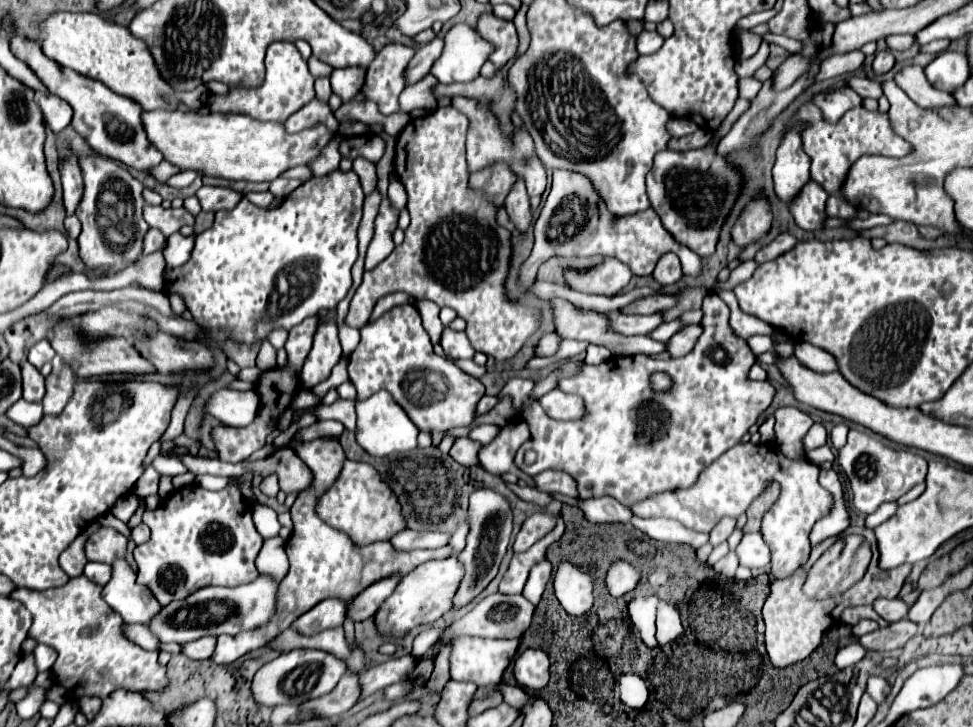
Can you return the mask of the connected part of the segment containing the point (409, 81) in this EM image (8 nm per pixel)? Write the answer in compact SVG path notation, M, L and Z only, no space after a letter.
M436 37L434 41L422 45L416 55L412 57L412 61L408 63L406 71L404 71L404 79L406 79L406 85L414 85L418 83L422 77L428 75L432 63L440 57L442 53L442 47L444 47L444 41L440 37Z

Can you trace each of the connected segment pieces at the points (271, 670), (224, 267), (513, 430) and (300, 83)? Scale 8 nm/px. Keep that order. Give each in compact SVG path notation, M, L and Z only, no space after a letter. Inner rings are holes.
M294 649L290 653L282 653L268 665L264 665L252 681L252 695L256 703L276 707L276 705L302 705L304 701L322 697L330 693L340 677L344 675L346 665L344 661L336 659L328 651L318 651L318 649ZM298 681L304 681L304 685L296 685Z
M350 169L350 171L332 171L324 177L316 177L312 181L306 181L302 183L298 189L294 189L278 209L274 211L266 211L266 209L260 209L256 205L252 205L250 201L240 201L234 209L230 211L218 211L216 213L216 219L212 223L210 229L198 233L194 237L194 249L190 253L190 259L180 265L180 267L174 267L174 269L164 269L162 277L164 277L164 287L162 287L162 293L168 296L176 293L184 299L188 311L192 313L194 321L198 325L202 325L208 333L204 335L204 339L212 345L214 339L228 339L228 337L234 337L234 339L240 339L240 341L246 341L246 343L254 343L254 341L264 341L266 335L272 331L272 329L292 329L294 325L302 323L306 317L312 317L316 315L318 311L322 309L336 309L336 305L346 297L348 289L352 287L352 265L358 257L358 239L356 239L356 231L358 231L358 225L360 225L360 219L362 219L362 203L364 203L364 191L362 191L362 185L360 185L360 179L358 175Z
M522 419L510 421L490 445L482 447L482 451L480 451L482 467L496 475L502 475L506 471L516 471L514 455L516 455L518 447L528 439L530 439L528 423Z
M272 43L266 51L266 79L258 89L230 89L228 97L210 95L210 111L246 113L258 121L286 121L296 109L314 99L314 77L308 71L308 63L300 57L294 43Z

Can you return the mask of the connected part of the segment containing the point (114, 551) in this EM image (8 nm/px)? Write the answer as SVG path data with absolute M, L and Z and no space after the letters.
M100 527L84 543L84 553L88 561L112 563L116 557L124 557L128 539L110 527Z

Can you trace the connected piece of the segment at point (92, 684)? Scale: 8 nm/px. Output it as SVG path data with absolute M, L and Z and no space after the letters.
M78 575L56 589L16 589L12 599L24 603L34 617L30 637L58 651L58 661L52 671L56 673L56 683L66 689L68 697L80 699L90 695L104 699L114 689L162 689L168 681L164 677L166 667L158 663L158 653L144 651L124 635L124 619L106 605L100 593L102 587L88 581L88 577Z

